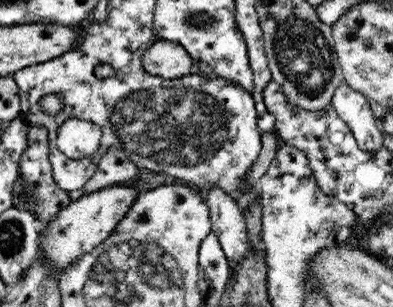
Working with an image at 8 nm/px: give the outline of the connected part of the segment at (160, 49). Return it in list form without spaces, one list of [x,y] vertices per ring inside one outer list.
[[[155,39],[142,58],[143,69],[148,75],[161,76],[165,80],[178,80],[195,71],[195,61],[179,44]]]

